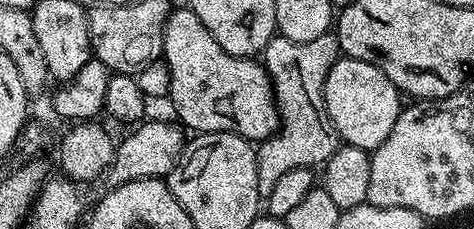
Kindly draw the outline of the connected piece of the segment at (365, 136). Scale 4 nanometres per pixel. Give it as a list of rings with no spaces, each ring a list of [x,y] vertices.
[[[341,57],[331,66],[323,86],[325,109],[337,129],[340,140],[346,146],[359,147],[362,151],[372,152],[389,137],[393,121],[397,121],[401,110],[401,92],[398,87],[369,61],[357,61]]]

